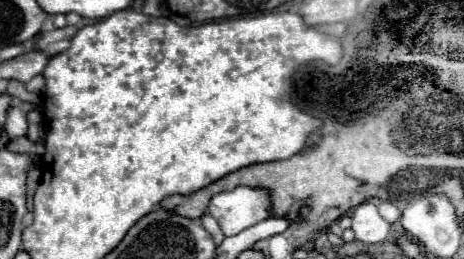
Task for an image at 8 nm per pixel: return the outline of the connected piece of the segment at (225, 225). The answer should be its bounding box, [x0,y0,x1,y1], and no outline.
[209,187,271,235]

